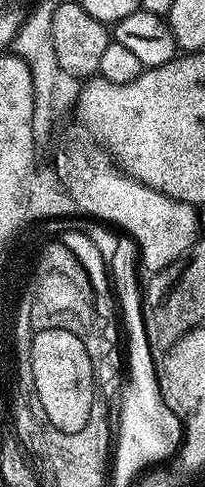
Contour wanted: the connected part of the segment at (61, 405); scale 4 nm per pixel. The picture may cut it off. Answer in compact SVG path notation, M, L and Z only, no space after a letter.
M60 328L41 329L33 335L31 340L31 370L32 380L35 381L36 395L40 398L40 403L44 406L45 415L51 416L54 422L63 430L78 430L89 414L90 393L96 389L94 382L94 369L96 363L87 360L84 344L80 336L73 335L72 332L62 331Z

